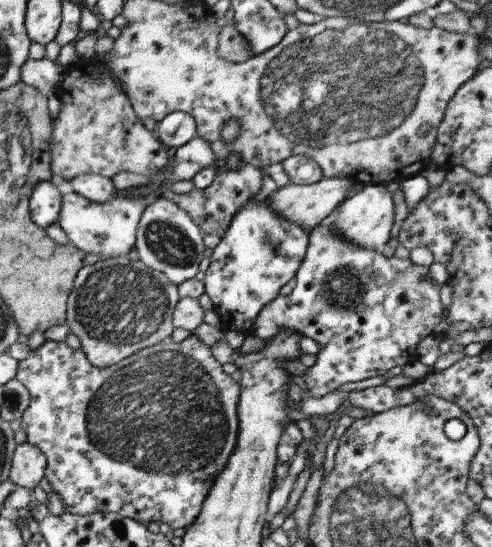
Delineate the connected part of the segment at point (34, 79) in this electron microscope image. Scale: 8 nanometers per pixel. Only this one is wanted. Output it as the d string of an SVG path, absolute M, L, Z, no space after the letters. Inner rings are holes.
M47 57L27 59L20 68L20 80L37 90L43 87L57 86L63 78L64 68Z

